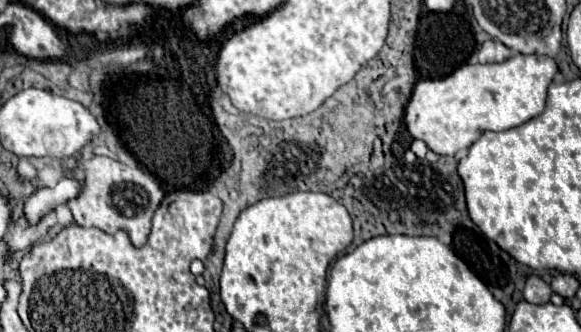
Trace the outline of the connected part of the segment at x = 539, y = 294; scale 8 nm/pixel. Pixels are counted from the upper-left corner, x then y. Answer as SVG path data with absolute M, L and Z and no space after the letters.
M529 277L527 279L527 285L523 289L523 299L527 303L533 303L533 305L543 305L543 303L549 303L549 297L551 297L551 287L539 279L539 277Z

